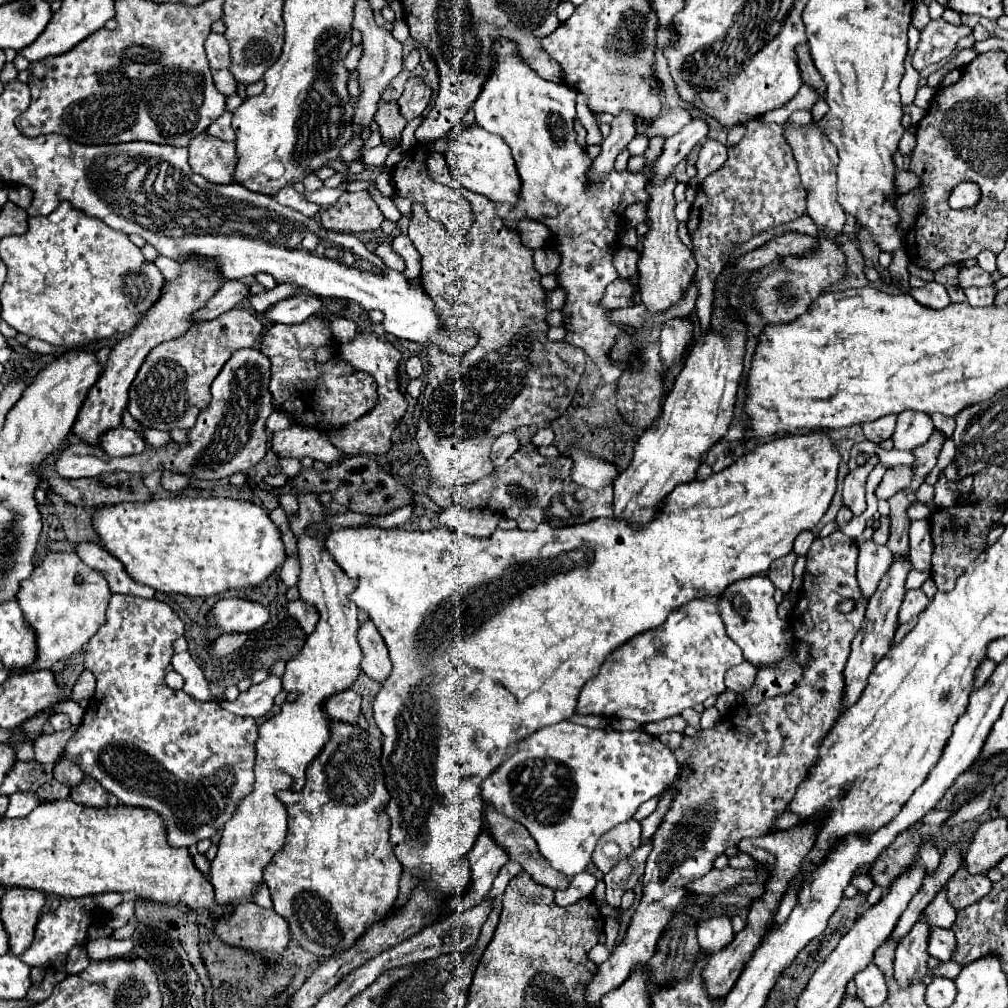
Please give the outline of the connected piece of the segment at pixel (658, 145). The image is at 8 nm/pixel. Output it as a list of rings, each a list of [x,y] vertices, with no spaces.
[[[651,137],[649,139],[649,147],[645,151],[645,165],[653,165],[659,159],[663,145],[665,145],[665,137]]]

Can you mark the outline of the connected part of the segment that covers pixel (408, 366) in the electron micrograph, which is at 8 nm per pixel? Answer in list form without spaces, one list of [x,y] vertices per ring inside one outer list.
[[[409,357],[407,363],[405,363],[405,373],[407,373],[409,379],[417,379],[417,377],[421,377],[421,373],[423,373],[421,359],[419,359],[419,357]]]

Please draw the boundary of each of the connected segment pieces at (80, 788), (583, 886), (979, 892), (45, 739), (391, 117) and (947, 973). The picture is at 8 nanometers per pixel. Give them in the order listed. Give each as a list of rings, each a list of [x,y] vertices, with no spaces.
[[[85,777],[77,787],[71,789],[71,799],[81,805],[89,807],[105,807],[107,805],[107,791],[93,781],[93,777]]]
[[[579,873],[577,877],[573,877],[571,885],[565,891],[555,891],[555,903],[561,905],[561,907],[567,907],[567,905],[577,903],[579,899],[591,897],[595,885],[597,885],[597,877],[595,875]]]
[[[961,867],[947,881],[947,899],[955,909],[965,909],[979,899],[983,899],[991,891],[991,879],[987,875],[971,875],[965,867]]]
[[[75,727],[69,729],[69,733],[47,733],[33,743],[35,757],[40,763],[53,763],[61,757],[61,747],[65,747],[65,741],[69,735],[75,733]]]
[[[385,101],[379,105],[377,113],[375,113],[375,123],[379,125],[379,133],[383,135],[383,141],[389,139],[399,139],[401,131],[405,129],[407,121],[399,111],[399,105],[393,101]]]
[[[947,961],[947,963],[941,963],[937,969],[933,969],[933,973],[935,975],[939,975],[939,977],[947,977],[947,979],[953,979],[953,977],[957,977],[961,971],[961,963],[957,963],[957,961]]]

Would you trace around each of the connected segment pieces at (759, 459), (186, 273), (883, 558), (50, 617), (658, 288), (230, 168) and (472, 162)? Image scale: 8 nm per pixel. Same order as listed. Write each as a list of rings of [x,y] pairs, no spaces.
[[[805,433],[805,435],[789,435],[773,441],[761,443],[755,451],[743,455],[737,463],[723,469],[721,473],[713,473],[705,481],[689,481],[677,485],[657,507],[657,515],[647,521],[641,529],[633,529],[619,519],[593,519],[581,525],[567,525],[567,527],[553,527],[541,523],[535,531],[521,531],[521,529],[497,529],[491,537],[477,539],[453,529],[431,529],[431,531],[405,531],[405,529],[381,529],[381,527],[339,527],[331,531],[327,537],[327,551],[335,557],[341,569],[349,577],[357,577],[357,589],[351,593],[353,603],[367,613],[373,621],[377,631],[387,643],[393,671],[383,681],[381,691],[373,703],[373,717],[377,727],[383,733],[383,755],[381,767],[385,771],[385,787],[391,795],[387,805],[387,815],[391,819],[389,839],[393,845],[393,853],[413,877],[425,887],[427,893],[433,893],[437,901],[441,897],[451,899],[461,895],[471,885],[469,861],[467,853],[473,849],[481,829],[483,829],[483,797],[481,797],[481,783],[493,773],[507,757],[517,753],[519,743],[529,739],[537,729],[547,725],[555,725],[567,721],[577,707],[577,697],[589,677],[595,677],[601,665],[613,655],[615,649],[631,641],[633,637],[663,625],[669,613],[681,609],[689,601],[703,599],[703,597],[717,597],[721,595],[731,583],[741,581],[745,577],[767,573],[771,563],[777,557],[791,553],[795,537],[805,531],[813,529],[823,513],[827,511],[837,485],[837,467],[839,467],[839,453],[823,433]]]
[[[189,255],[189,257],[185,257],[185,261],[177,259],[177,263],[181,265],[179,277],[173,281],[165,281],[165,287],[161,289],[161,297],[153,303],[153,309],[145,311],[145,315],[135,323],[135,327],[121,341],[117,341],[111,347],[111,355],[103,367],[103,373],[99,375],[97,383],[91,387],[91,391],[87,393],[87,399],[75,421],[73,433],[85,441],[91,441],[91,445],[97,445],[101,433],[105,433],[107,429],[121,425],[121,417],[123,417],[123,411],[127,409],[127,401],[129,401],[127,389],[133,383],[133,379],[135,379],[141,363],[149,355],[149,351],[163,341],[169,341],[169,339],[175,339],[175,337],[187,333],[189,327],[193,325],[193,313],[203,309],[205,303],[227,281],[223,277],[221,269],[217,269],[217,261],[213,261],[209,257]]]
[[[873,539],[859,541],[859,563],[857,563],[857,581],[865,597],[871,597],[893,563],[893,553],[887,545],[877,545]]]
[[[47,553],[31,577],[21,581],[17,593],[17,603],[37,635],[37,661],[29,669],[49,669],[53,663],[79,653],[97,629],[105,625],[109,599],[111,589],[103,573],[87,567],[77,553]]]
[[[671,173],[663,183],[649,183],[649,203],[647,203],[647,225],[649,233],[643,239],[643,251],[639,259],[639,277],[637,289],[641,293],[641,301],[647,305],[651,313],[659,313],[681,299],[681,291],[691,283],[693,273],[697,269],[695,257],[691,249],[679,239],[677,219],[675,219],[675,197],[673,189],[677,185],[675,173]]]
[[[201,133],[189,143],[189,165],[193,173],[205,177],[211,183],[235,183],[237,161],[237,149],[233,141],[227,143]]]
[[[471,125],[469,129],[461,131],[457,137],[453,137],[453,143],[449,149],[445,149],[445,141],[437,139],[429,143],[431,151],[439,151],[445,155],[453,179],[457,179],[465,189],[475,191],[491,199],[493,203],[511,203],[517,205],[521,197],[521,177],[515,169],[515,161],[511,155],[511,149],[501,141],[501,137]]]

